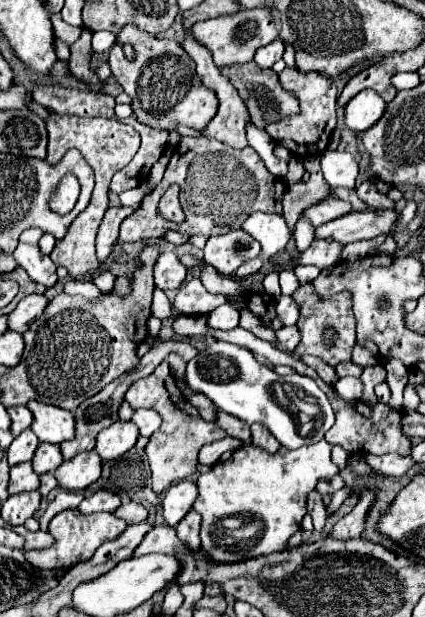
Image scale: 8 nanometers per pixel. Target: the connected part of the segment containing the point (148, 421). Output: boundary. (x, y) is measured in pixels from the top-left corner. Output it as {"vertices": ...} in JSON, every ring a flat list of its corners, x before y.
{"vertices":[[135,409,131,421,139,427,141,435,151,437,161,425,161,415,155,409]]}

